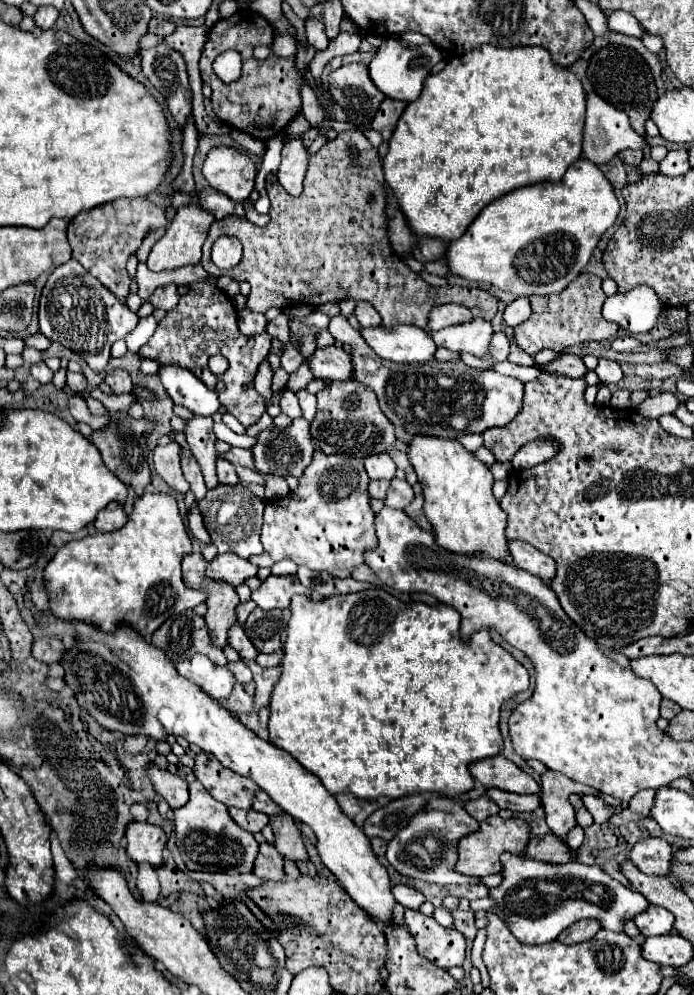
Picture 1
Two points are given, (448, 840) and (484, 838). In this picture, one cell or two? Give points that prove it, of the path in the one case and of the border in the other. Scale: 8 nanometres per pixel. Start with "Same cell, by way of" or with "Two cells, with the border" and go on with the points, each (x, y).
Two cells, with the border (480, 822), (479, 831), (471, 833), (471, 835), (463, 837), (459, 841), (456, 870), (466, 876), (481, 878)

